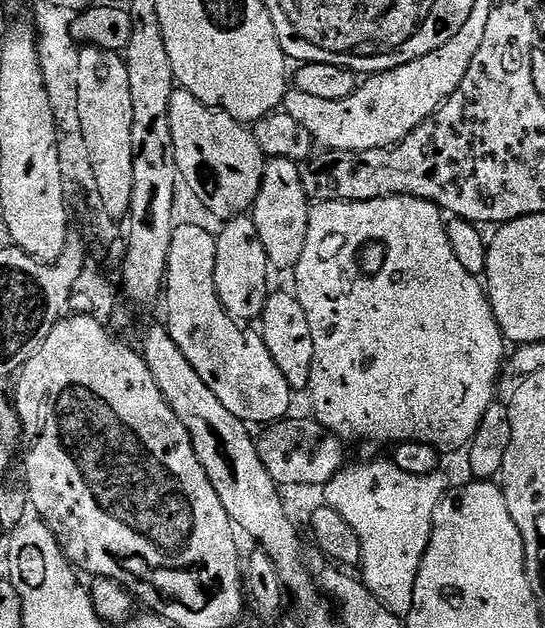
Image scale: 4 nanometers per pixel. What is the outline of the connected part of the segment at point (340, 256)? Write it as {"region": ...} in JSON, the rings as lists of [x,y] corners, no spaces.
{"region":[[[385,197],[384,199],[372,199],[371,201],[323,201],[315,204],[310,211],[310,223],[308,225],[308,235],[304,251],[300,255],[296,268],[293,270],[292,276],[298,284],[296,288],[296,296],[298,302],[304,307],[304,315],[308,315],[308,327],[312,327],[312,343],[314,344],[314,362],[312,363],[312,375],[310,376],[310,388],[308,396],[314,404],[313,416],[326,429],[329,429],[335,437],[342,438],[343,442],[350,441],[376,441],[378,443],[388,443],[395,445],[400,442],[425,442],[428,446],[432,446],[439,454],[454,453],[458,449],[458,445],[465,446],[471,442],[480,427],[481,420],[484,419],[485,412],[488,411],[491,404],[496,401],[494,392],[498,389],[498,376],[504,373],[504,366],[508,360],[508,342],[502,335],[502,328],[496,323],[494,312],[490,306],[490,298],[486,296],[486,290],[483,282],[479,278],[473,277],[468,271],[464,271],[464,267],[460,263],[460,259],[456,259],[456,255],[452,251],[452,243],[448,232],[447,222],[444,220],[443,210],[439,209],[432,201],[425,201],[419,197]]]}

